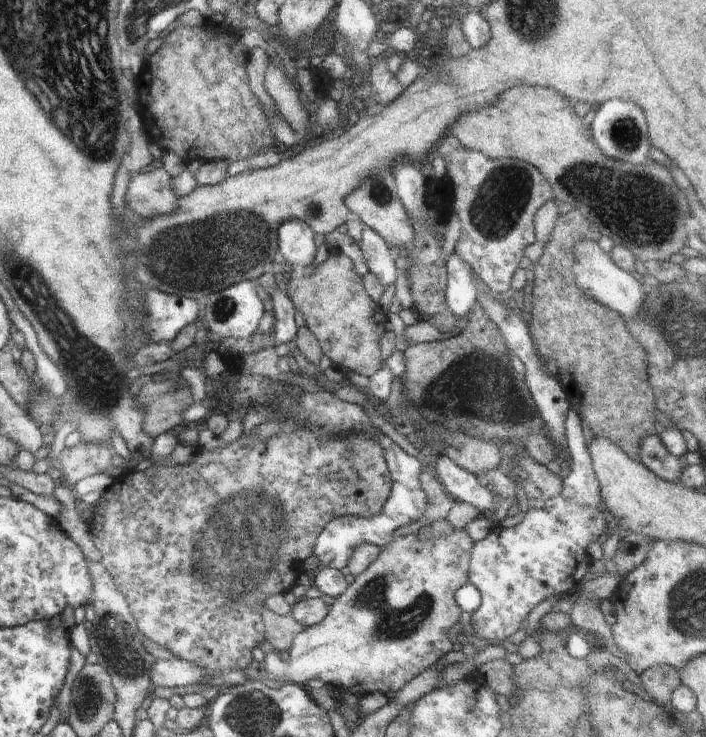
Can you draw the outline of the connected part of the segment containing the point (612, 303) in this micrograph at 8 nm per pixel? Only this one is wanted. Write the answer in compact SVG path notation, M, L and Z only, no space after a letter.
M584 238L574 246L574 282L576 286L594 302L598 302L606 308L610 308L612 312L620 314L620 316L636 316L646 294L647 289L639 277L631 271L621 269L614 264L610 254L604 252L596 240L592 238Z

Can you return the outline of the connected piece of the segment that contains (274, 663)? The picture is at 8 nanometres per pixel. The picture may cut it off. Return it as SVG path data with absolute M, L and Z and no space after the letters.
M453 528L450 534L446 536L440 536L440 538L428 538L428 539L419 539L417 535L408 535L403 538L399 537L392 539L390 544L385 544L384 548L381 548L378 558L372 562L366 570L361 574L355 576L354 582L348 585L348 588L336 599L330 601L330 607L328 614L324 617L324 620L321 620L318 624L306 627L302 632L299 632L293 640L290 654L288 654L288 660L282 660L277 656L275 652L265 654L265 658L262 665L255 666L255 673L252 679L248 679L248 676L244 673L244 670L231 670L231 671L213 671L206 670L194 662L188 662L184 659L177 659L176 657L172 660L160 660L155 659L152 668L150 668L150 680L155 687L164 686L168 688L182 688L182 686L194 686L194 684L205 684L210 683L214 678L224 678L224 683L228 685L242 685L244 682L255 683L266 678L277 679L281 681L287 681L303 687L307 686L307 682L310 680L318 679L322 680L326 687L335 687L342 686L347 692L354 694L354 696L366 696L371 692L382 692L387 696L391 696L397 693L399 690L404 688L404 684L408 684L408 681L418 674L422 674L424 670L428 670L431 666L434 666L442 661L442 656L446 653L453 650L453 644L448 638L448 630L454 626L460 620L460 615L462 614L461 608L456 604L455 601L455 592L468 582L468 572L469 572L469 562L471 550L474 546L474 543L470 536L466 533L464 529L458 530L458 528Z

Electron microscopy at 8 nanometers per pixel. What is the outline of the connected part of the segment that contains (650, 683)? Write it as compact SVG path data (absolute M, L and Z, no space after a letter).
M660 665L639 674L639 682L658 706L673 706L671 696L681 684L681 673L670 665Z

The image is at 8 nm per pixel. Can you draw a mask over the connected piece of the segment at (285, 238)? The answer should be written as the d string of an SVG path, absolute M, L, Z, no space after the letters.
M298 218L282 222L277 230L277 258L292 267L314 265L315 236L310 226Z

